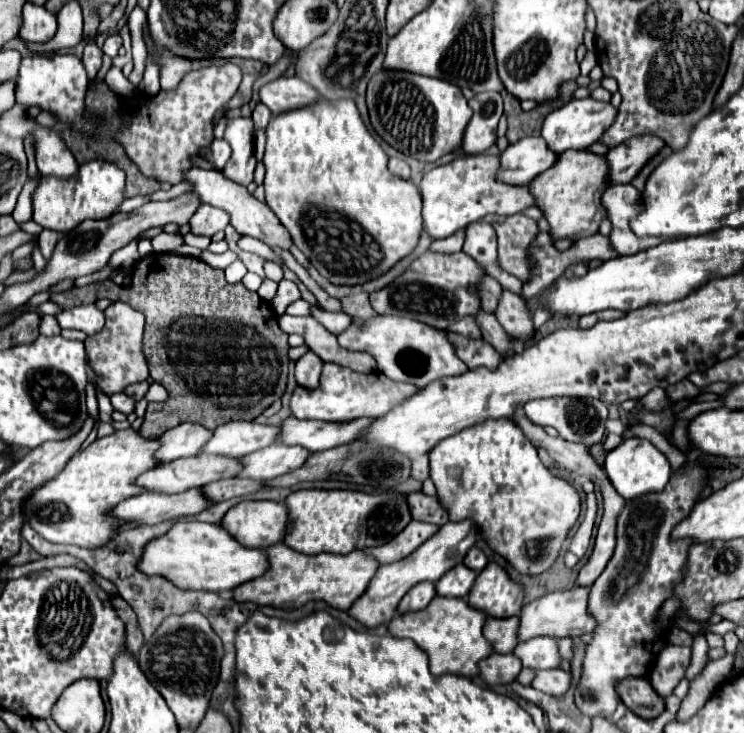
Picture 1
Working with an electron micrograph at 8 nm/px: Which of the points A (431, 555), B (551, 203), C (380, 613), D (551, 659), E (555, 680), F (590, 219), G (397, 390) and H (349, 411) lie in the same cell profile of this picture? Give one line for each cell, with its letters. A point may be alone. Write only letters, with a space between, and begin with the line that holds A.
A C
B F
D
E
G H

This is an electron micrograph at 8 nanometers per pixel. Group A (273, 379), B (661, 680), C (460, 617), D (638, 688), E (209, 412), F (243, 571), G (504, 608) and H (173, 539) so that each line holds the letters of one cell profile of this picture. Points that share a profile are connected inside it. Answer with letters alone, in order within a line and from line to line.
A E
B
C
D
F H
G

